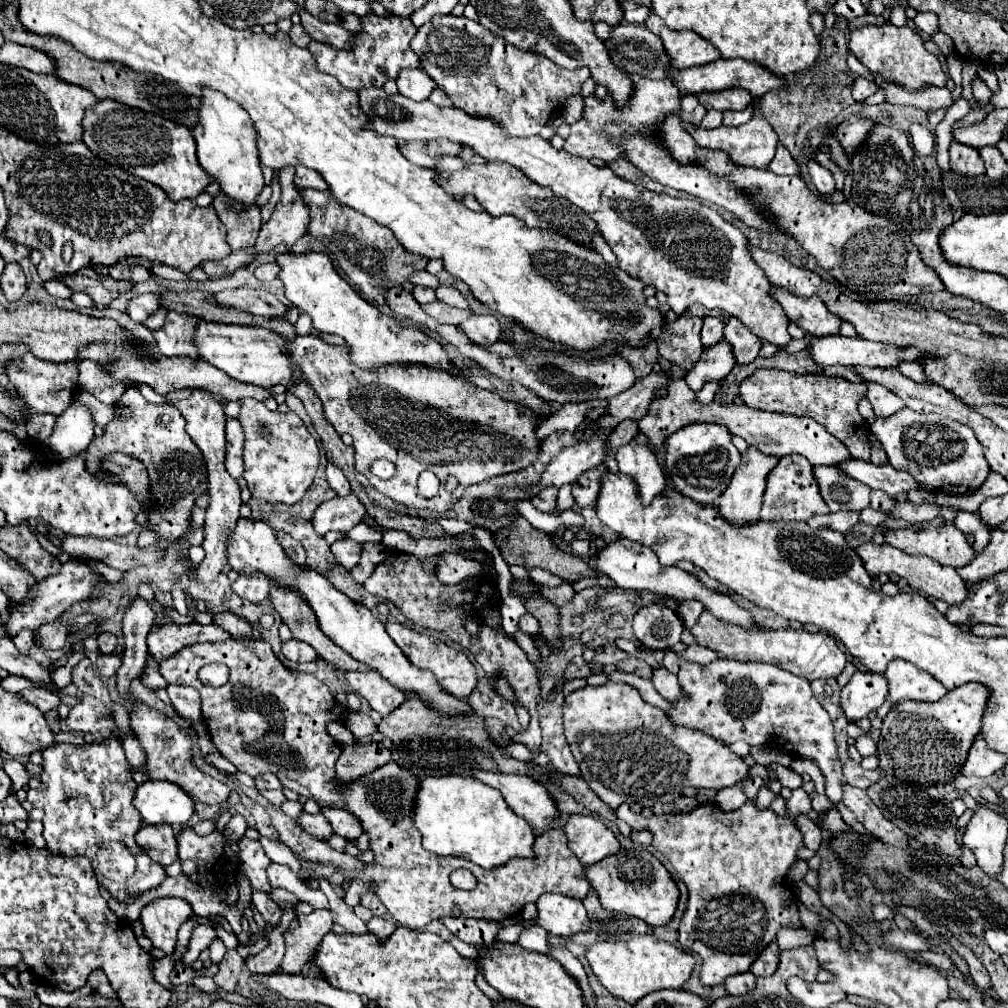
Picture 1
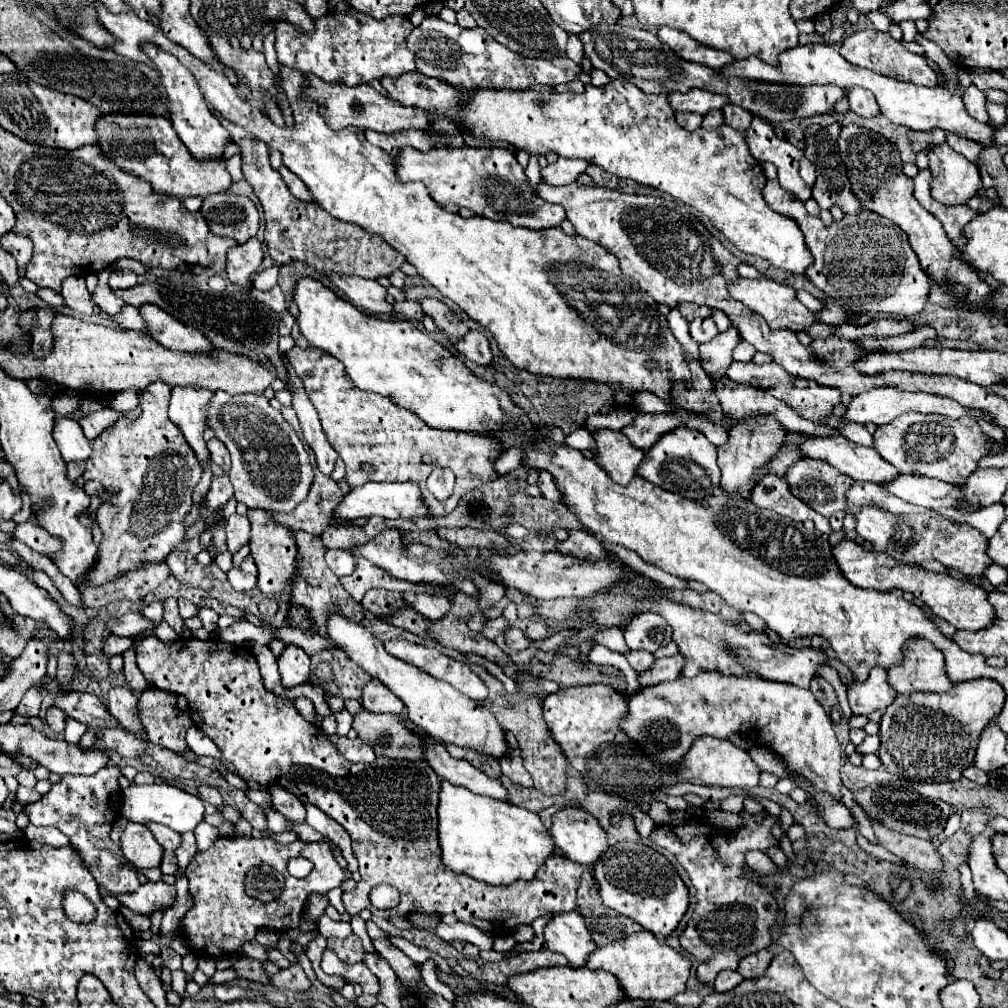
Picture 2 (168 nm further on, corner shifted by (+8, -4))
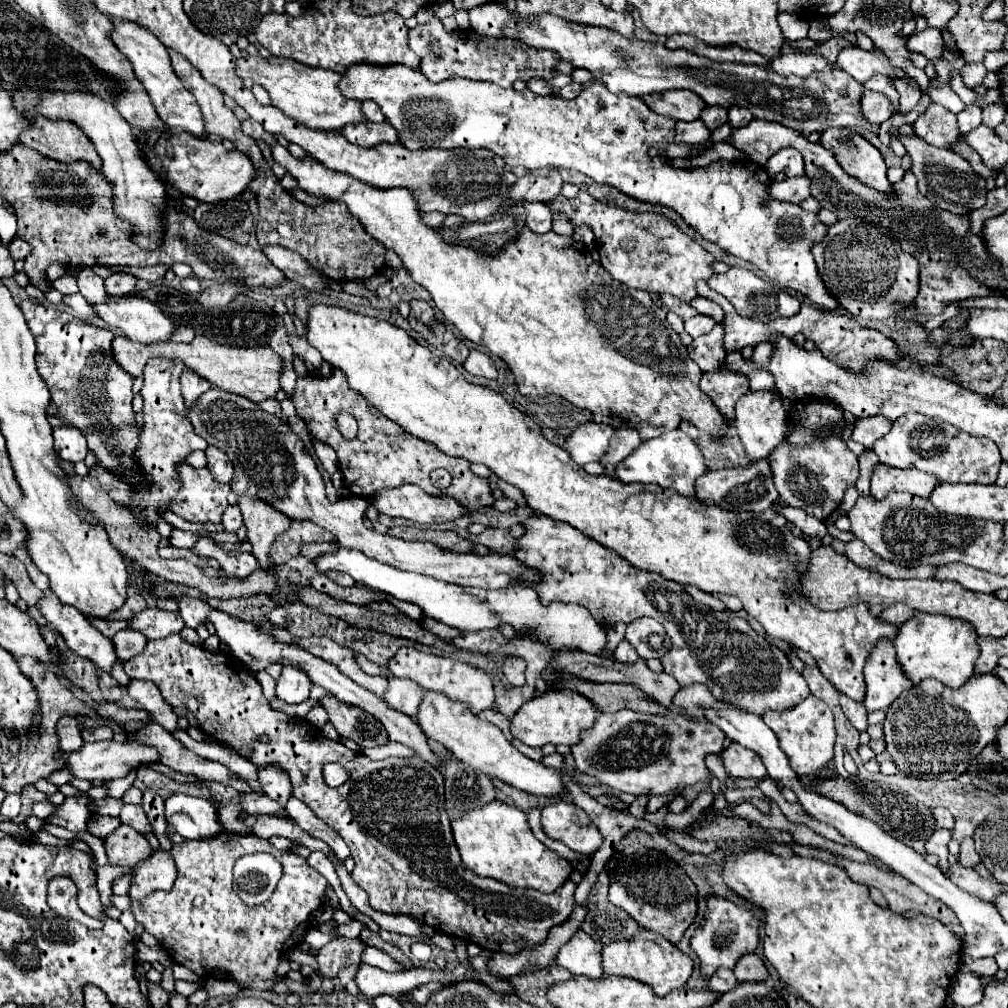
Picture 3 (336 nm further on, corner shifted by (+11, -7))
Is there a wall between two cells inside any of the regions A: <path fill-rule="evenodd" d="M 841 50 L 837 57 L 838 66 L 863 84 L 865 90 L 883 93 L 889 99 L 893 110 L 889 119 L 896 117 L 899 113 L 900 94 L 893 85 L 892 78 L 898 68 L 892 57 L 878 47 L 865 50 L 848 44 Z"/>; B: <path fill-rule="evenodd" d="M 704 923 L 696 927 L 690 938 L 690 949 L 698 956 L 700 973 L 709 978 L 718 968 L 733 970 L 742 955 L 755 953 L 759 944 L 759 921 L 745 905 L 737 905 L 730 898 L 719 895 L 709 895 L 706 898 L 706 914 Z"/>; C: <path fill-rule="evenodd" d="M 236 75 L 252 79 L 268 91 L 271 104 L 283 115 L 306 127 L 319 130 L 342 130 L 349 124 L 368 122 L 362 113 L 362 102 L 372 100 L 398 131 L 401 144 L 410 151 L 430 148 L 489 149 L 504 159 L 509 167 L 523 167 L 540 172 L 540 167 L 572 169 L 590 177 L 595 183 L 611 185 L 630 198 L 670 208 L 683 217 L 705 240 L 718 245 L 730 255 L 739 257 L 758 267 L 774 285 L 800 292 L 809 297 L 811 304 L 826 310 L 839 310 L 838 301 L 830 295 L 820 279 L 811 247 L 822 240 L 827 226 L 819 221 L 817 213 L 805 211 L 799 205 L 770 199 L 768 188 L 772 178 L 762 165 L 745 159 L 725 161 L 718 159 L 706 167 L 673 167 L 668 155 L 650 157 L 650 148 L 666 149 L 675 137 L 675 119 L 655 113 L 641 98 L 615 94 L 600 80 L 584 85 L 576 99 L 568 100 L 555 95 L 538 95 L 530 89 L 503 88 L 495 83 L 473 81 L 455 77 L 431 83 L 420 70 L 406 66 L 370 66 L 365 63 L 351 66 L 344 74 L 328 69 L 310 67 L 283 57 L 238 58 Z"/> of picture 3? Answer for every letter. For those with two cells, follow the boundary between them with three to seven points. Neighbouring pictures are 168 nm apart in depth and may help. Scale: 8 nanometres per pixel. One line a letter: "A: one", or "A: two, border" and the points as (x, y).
A: two, border (891, 79), (886, 75), (878, 73), (862, 83)
B: one
C: two, border (343, 74), (338, 84), (341, 92), (347, 98), (355, 98), (361, 102)

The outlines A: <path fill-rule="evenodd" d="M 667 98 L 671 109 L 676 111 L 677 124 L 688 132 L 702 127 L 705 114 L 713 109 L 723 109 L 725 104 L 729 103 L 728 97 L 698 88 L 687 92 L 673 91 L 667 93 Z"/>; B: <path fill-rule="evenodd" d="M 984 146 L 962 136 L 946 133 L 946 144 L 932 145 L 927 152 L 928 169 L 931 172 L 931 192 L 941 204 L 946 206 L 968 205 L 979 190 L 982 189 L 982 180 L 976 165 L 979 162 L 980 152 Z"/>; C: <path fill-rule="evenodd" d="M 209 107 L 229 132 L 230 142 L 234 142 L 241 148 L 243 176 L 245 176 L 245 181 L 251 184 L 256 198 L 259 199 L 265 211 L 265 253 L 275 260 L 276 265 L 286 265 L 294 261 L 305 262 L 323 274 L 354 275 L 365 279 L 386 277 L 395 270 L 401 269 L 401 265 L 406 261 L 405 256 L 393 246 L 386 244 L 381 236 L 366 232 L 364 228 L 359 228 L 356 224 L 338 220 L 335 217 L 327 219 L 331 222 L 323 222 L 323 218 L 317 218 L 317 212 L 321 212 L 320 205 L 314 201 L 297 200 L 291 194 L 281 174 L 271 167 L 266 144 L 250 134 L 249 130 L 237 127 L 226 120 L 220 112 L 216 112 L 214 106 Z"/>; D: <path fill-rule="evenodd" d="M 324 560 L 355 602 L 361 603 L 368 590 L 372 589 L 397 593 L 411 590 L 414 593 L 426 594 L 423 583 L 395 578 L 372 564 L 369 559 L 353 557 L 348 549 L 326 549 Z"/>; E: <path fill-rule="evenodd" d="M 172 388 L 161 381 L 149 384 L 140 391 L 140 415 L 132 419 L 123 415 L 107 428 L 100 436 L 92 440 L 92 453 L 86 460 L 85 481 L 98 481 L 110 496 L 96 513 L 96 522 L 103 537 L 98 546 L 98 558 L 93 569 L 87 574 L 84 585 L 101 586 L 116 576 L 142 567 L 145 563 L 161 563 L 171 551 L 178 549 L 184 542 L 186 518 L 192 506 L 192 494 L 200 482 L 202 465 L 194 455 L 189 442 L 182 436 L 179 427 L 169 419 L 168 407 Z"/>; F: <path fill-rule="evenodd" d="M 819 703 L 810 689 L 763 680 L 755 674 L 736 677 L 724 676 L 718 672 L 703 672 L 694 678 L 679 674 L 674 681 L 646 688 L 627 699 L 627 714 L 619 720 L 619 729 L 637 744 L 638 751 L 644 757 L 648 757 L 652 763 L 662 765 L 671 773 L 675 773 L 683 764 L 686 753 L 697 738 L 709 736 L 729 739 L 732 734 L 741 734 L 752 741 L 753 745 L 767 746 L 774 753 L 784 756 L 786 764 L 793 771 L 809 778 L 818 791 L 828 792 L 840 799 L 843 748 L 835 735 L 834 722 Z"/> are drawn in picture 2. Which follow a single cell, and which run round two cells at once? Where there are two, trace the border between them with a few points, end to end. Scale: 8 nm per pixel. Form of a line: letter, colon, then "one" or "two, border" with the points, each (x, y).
A: two, border (676, 111), (689, 111), (700, 114), (703, 117)
B: two, border (946, 142), (955, 151), (975, 163)
C: one
D: two, border (356, 558), (353, 571), (349, 575), (339, 577)
E: one
F: one

